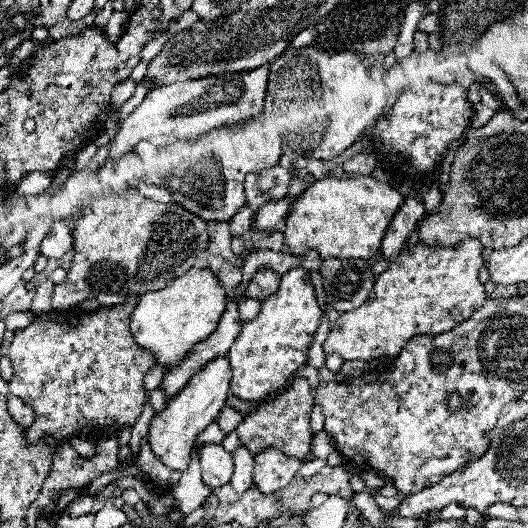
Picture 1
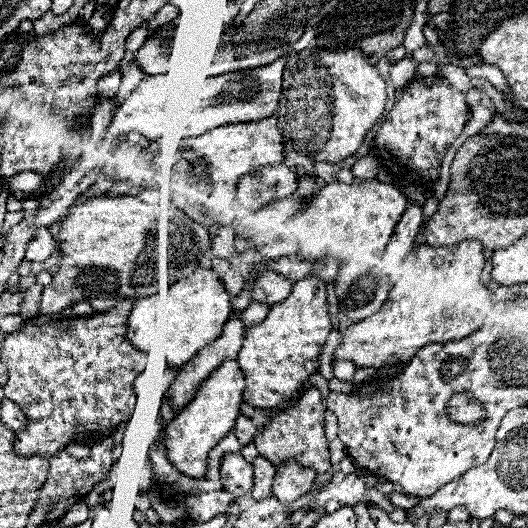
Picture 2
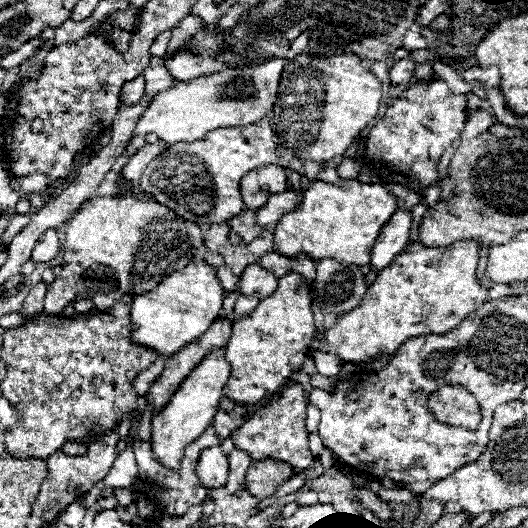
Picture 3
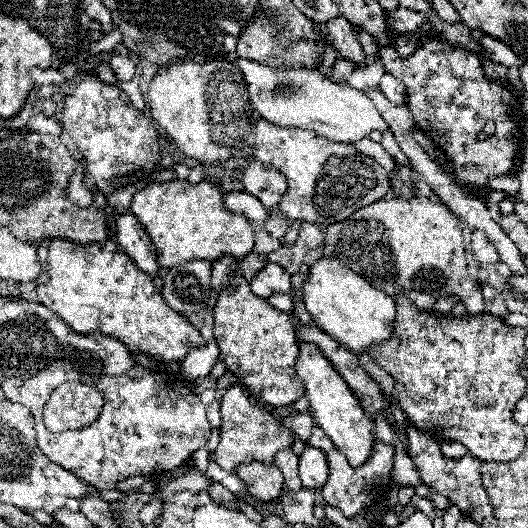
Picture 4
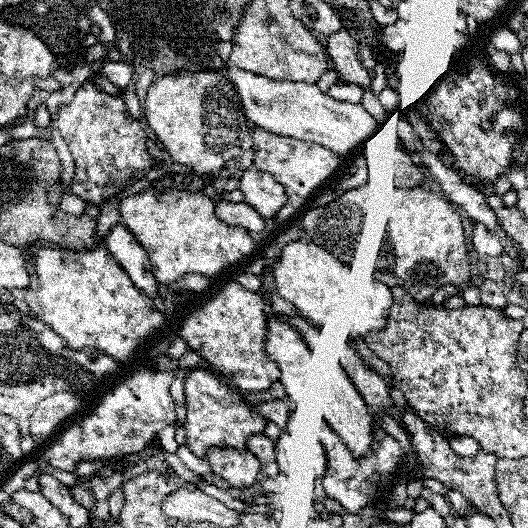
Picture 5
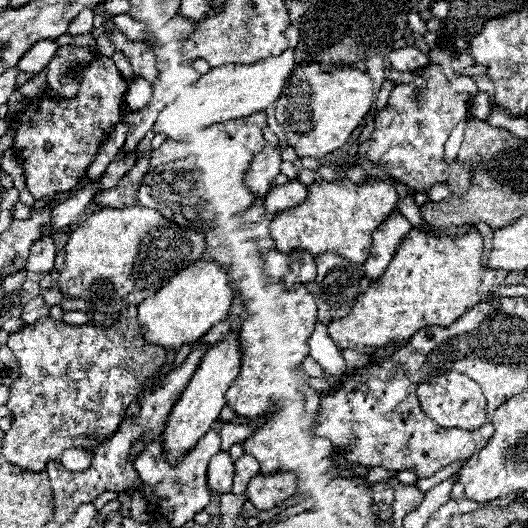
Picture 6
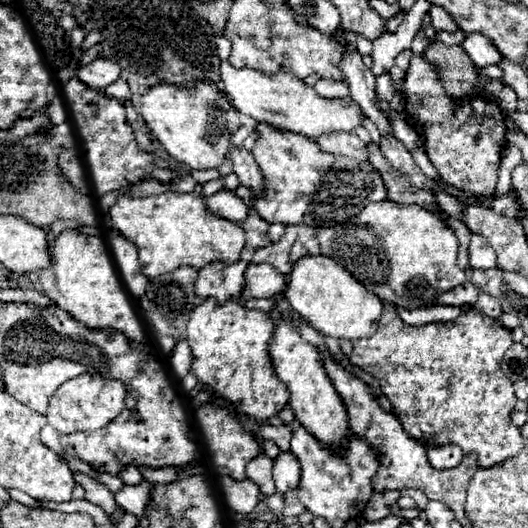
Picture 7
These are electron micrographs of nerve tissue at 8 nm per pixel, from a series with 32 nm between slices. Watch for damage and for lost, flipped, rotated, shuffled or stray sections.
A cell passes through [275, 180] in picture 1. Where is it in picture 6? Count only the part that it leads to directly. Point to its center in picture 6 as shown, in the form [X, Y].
[260, 177]

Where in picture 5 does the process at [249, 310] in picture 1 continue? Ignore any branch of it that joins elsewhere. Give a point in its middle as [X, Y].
[250, 281]

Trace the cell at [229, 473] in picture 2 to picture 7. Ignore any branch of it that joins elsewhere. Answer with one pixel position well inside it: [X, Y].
[286, 469]

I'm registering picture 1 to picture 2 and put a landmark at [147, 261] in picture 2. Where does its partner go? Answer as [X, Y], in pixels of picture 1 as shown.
[151, 256]

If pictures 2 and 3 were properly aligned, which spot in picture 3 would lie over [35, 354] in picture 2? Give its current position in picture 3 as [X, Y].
[34, 352]

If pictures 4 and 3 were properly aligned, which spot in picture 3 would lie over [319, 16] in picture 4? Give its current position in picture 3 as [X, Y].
[208, 16]

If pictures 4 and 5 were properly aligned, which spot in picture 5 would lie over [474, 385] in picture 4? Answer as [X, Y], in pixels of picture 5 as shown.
[477, 378]

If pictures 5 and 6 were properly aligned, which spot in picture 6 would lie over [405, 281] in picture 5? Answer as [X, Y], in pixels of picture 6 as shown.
[123, 298]

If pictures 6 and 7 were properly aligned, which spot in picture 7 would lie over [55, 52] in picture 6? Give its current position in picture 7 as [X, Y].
[468, 47]

